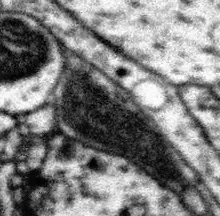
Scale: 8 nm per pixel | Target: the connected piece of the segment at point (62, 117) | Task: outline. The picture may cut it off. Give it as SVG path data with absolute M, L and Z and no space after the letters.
M66 50L65 56L66 71L52 95L57 133L77 139L88 147L127 157L180 196L186 187L194 187L201 180L176 148L169 145L156 124L133 102L128 91L73 51Z

